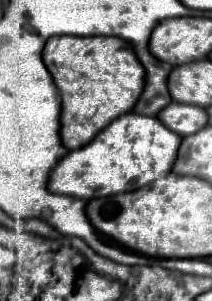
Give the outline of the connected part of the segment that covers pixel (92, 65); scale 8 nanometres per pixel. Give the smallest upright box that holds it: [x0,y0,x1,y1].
[43,36,145,150]

